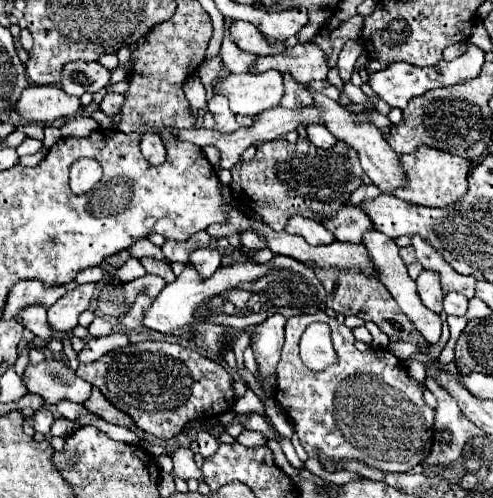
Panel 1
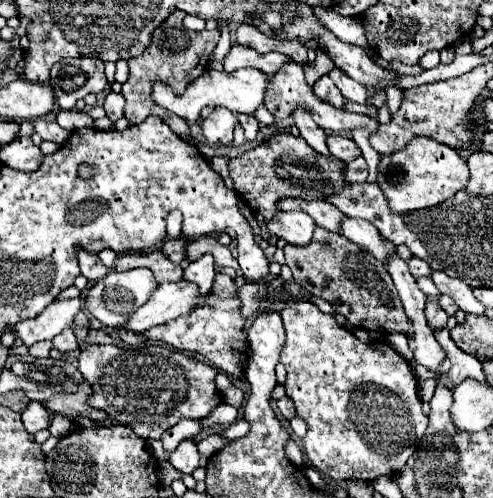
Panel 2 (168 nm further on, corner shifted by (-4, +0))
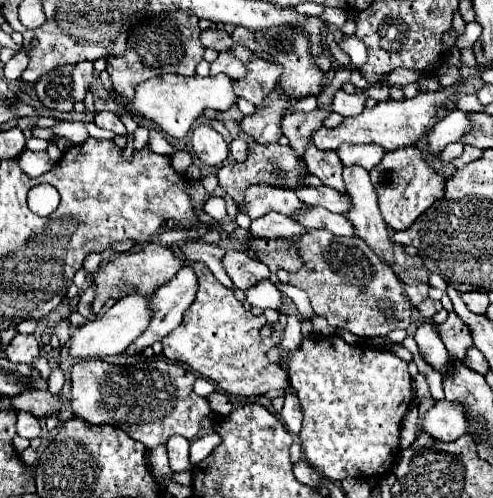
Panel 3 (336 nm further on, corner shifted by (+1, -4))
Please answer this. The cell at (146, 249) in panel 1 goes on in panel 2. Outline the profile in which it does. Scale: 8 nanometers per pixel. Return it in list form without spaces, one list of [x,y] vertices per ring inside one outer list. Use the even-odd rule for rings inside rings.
[[[177,238],[177,240],[167,240],[165,244],[163,244],[163,254],[173,262],[173,264],[181,264],[181,260],[185,258],[185,246],[187,244],[187,240],[181,240],[181,238]]]

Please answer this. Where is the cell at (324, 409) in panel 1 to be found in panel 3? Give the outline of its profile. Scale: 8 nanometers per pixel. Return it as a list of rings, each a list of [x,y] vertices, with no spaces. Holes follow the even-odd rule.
[[[314,336],[302,340],[302,344],[290,352],[288,380],[304,414],[300,430],[302,450],[318,474],[332,482],[342,482],[344,478],[384,478],[392,472],[400,452],[400,424],[408,412],[408,402],[412,404],[412,376],[404,360],[392,350],[350,346],[340,336]]]

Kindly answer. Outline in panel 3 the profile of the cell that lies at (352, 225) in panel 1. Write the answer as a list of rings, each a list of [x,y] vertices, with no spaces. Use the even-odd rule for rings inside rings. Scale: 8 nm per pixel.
[[[250,186],[246,188],[246,200],[238,208],[238,212],[250,218],[260,218],[272,210],[290,216],[302,208],[304,202],[300,202],[298,196],[290,190],[272,188],[272,186]]]

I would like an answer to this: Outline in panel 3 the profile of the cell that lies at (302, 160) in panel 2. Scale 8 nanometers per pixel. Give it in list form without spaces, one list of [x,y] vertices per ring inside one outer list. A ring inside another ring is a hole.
[[[248,142],[248,158],[242,164],[230,162],[222,168],[218,168],[218,184],[228,192],[228,196],[234,198],[234,202],[240,206],[244,200],[244,190],[252,184],[270,184],[274,188],[298,188],[304,186],[302,178],[306,176],[306,164],[296,158],[294,150],[290,146],[280,146],[280,144],[258,144],[258,142]]]

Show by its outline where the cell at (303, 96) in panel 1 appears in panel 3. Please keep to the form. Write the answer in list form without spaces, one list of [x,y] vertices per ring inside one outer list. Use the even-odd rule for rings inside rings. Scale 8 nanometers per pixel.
[[[312,144],[306,148],[306,170],[322,180],[324,186],[330,186],[342,194],[346,194],[344,180],[342,180],[342,162],[338,160],[336,152],[320,152]]]

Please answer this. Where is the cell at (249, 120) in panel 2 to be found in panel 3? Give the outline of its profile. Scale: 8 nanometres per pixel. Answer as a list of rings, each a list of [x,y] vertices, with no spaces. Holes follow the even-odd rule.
[[[236,136],[230,144],[230,154],[234,158],[234,162],[242,162],[246,160],[246,138],[244,136]]]

